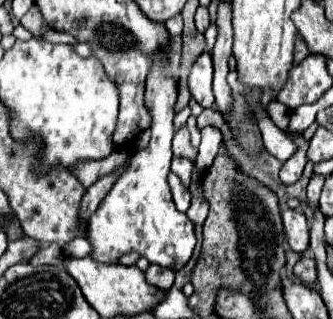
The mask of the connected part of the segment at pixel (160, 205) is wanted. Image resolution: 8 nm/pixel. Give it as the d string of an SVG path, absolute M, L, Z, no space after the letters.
M160 65L152 67L146 81L144 101L152 117L152 125L150 125L152 139L144 151L136 153L130 159L128 167L116 179L114 187L100 201L98 211L94 211L94 215L88 221L84 237L92 245L90 257L98 263L118 265L122 255L130 251L138 251L150 263L162 267L168 267L172 263L172 269L178 271L182 269L182 265L188 263L197 239L194 237L192 221L186 217L186 213L180 213L176 209L170 185L166 181L172 161L172 137L174 137L172 119L174 119L174 103L176 103L176 79L168 67L160 67Z

